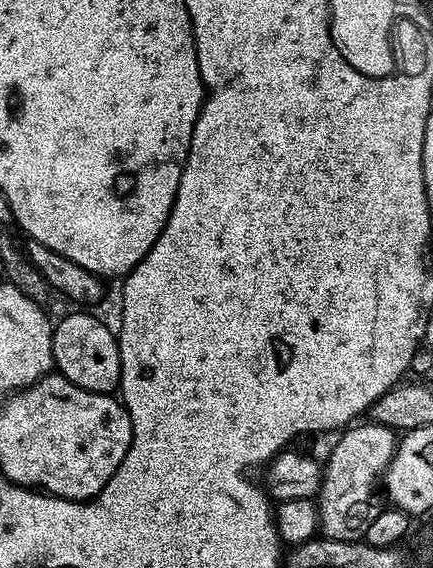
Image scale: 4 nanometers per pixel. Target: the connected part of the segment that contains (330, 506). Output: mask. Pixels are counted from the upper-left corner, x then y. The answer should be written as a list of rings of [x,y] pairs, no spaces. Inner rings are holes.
[[[370,420],[352,425],[338,435],[335,447],[331,450],[323,466],[323,482],[317,495],[317,509],[322,533],[333,540],[363,540],[369,532],[369,524],[377,520],[381,509],[381,476],[386,475],[387,465],[393,460],[397,449],[397,434],[388,426],[382,426]]]

